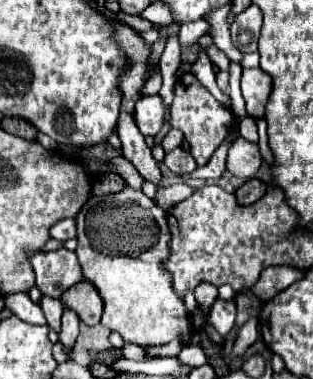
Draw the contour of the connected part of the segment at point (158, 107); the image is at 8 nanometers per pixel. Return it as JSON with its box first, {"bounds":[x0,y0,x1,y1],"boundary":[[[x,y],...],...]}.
{"bounds":[138,96,164,136],"boundary":[[[144,96],[138,100],[138,128],[144,136],[156,136],[164,126],[164,102],[162,96]]]}

